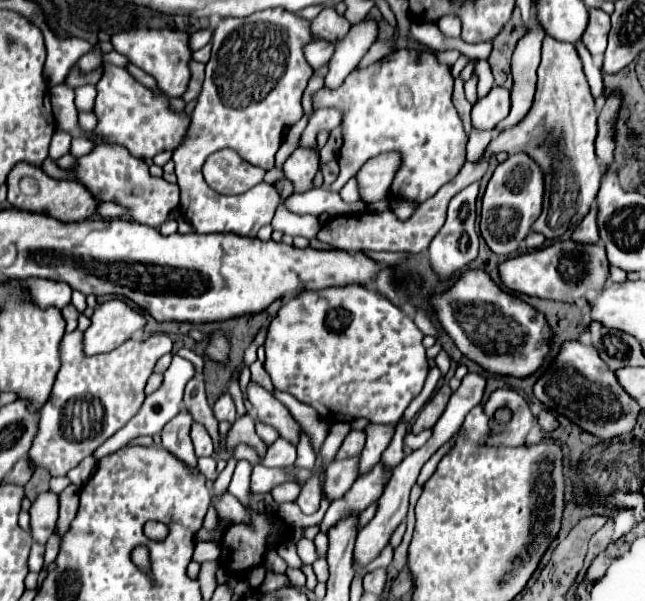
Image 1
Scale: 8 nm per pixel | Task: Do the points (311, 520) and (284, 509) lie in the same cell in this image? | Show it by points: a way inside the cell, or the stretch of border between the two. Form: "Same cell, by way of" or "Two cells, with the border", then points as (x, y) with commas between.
Same cell, by way of (298, 519)

